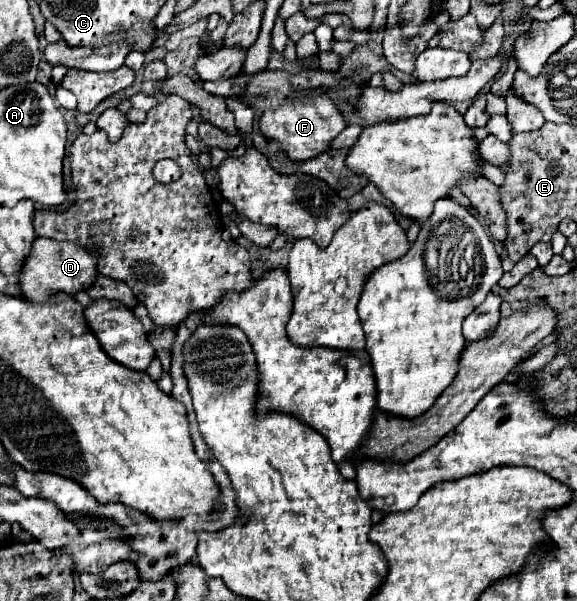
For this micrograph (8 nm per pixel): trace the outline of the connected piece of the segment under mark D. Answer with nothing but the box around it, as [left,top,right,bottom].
[19,238,97,302]

